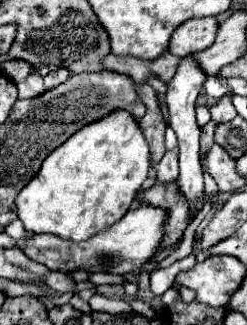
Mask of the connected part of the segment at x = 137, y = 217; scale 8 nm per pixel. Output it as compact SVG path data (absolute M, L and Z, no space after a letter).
M137 207L127 211L127 215L115 223L115 227L107 227L107 231L99 231L99 235L93 235L91 239L83 243L71 243L65 239L59 239L55 235L31 235L27 243L23 245L23 253L37 261L47 265L53 271L101 271L101 273L117 273L127 275L135 269L141 269L159 249L159 243L163 239L163 225L165 225L167 213L163 213L159 207Z

